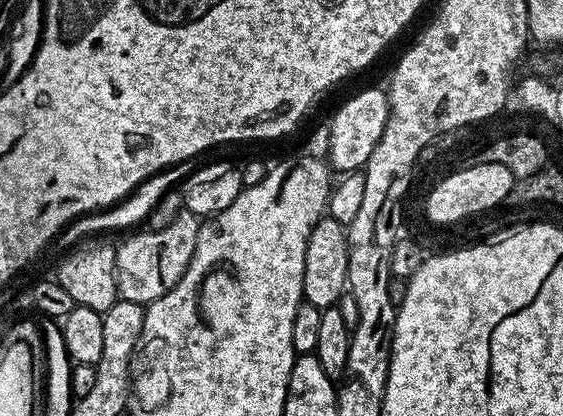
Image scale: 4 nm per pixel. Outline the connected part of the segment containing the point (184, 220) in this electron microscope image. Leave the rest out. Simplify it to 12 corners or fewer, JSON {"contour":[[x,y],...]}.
{"contour":[[180,210],[115,254],[120,297],[146,306],[177,286],[200,217]]}

